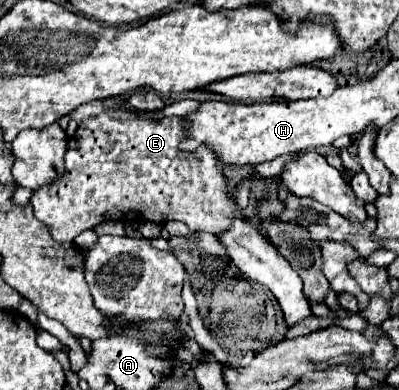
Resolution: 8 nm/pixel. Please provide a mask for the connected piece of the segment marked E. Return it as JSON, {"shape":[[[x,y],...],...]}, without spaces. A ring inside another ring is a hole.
{"shape":[[[106,109],[98,117],[86,117],[78,123],[74,137],[68,141],[68,151],[64,155],[64,175],[54,179],[50,185],[42,185],[34,191],[30,203],[34,207],[34,217],[42,221],[54,241],[74,241],[86,229],[96,227],[104,221],[122,221],[122,223],[142,223],[152,221],[164,225],[166,221],[182,221],[192,231],[224,231],[228,227],[228,215],[240,215],[246,219],[240,209],[234,205],[222,167],[216,163],[208,147],[198,147],[194,153],[178,151],[178,143],[184,137],[186,121],[182,117],[166,117],[160,121],[140,119],[134,111],[128,109]]]}

